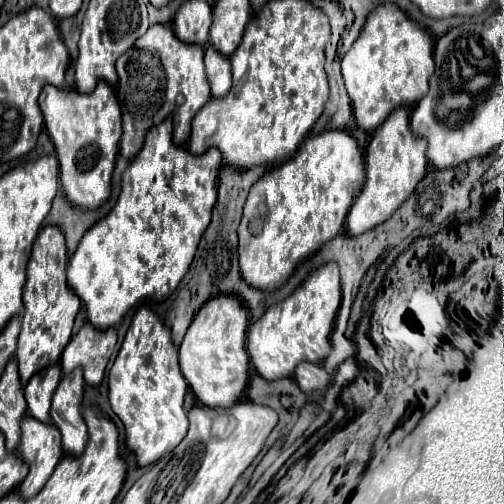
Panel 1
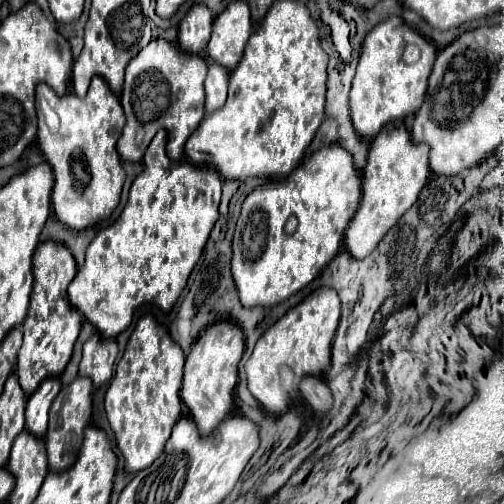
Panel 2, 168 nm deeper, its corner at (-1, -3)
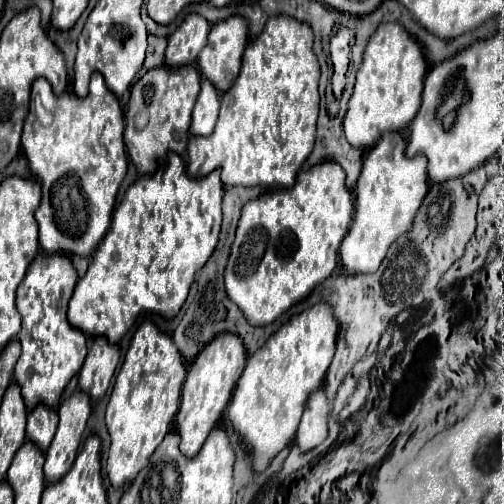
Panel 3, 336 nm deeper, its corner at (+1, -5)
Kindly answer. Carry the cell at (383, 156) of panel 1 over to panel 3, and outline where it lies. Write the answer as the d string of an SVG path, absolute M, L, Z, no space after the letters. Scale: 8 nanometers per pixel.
M389 131L369 149L361 177L355 185L355 217L341 243L341 265L347 273L373 273L379 269L391 243L409 231L413 217L427 193L427 157L405 155L405 139Z

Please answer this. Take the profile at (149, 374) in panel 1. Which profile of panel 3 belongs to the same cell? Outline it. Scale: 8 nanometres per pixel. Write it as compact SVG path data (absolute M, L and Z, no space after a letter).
M143 321L131 339L105 411L105 423L111 435L107 477L115 489L135 479L163 441L165 433L171 429L173 417L179 409L185 373L183 357L175 343L171 343L171 337L161 333L155 323Z

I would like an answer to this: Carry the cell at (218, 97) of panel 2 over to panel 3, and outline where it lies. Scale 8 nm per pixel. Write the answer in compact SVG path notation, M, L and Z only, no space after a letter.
M207 79L201 81L201 93L195 101L193 109L193 121L191 121L191 135L211 135L215 127L215 119L219 113L219 91L207 83Z

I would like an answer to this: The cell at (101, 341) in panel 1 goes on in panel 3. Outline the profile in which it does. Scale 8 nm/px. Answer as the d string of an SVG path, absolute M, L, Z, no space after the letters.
M97 337L91 343L85 363L79 371L79 387L87 391L93 401L101 399L111 383L117 363L119 363L119 347L107 343L107 339L103 337Z

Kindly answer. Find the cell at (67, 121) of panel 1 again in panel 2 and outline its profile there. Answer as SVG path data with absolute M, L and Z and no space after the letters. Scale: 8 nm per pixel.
M97 75L93 77L85 97L77 97L75 93L59 97L45 83L37 85L37 93L45 97L61 119L61 129L57 135L47 129L41 117L37 129L37 145L55 175L55 187L51 193L53 213L65 227L85 231L101 219L107 219L119 205L119 195L125 181L125 171L117 153L117 137L125 125L123 107L105 79Z

